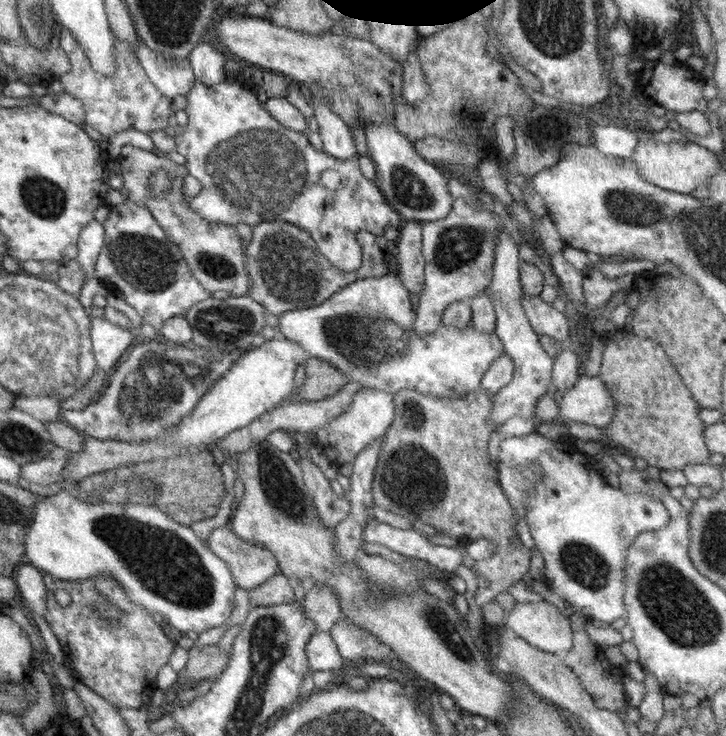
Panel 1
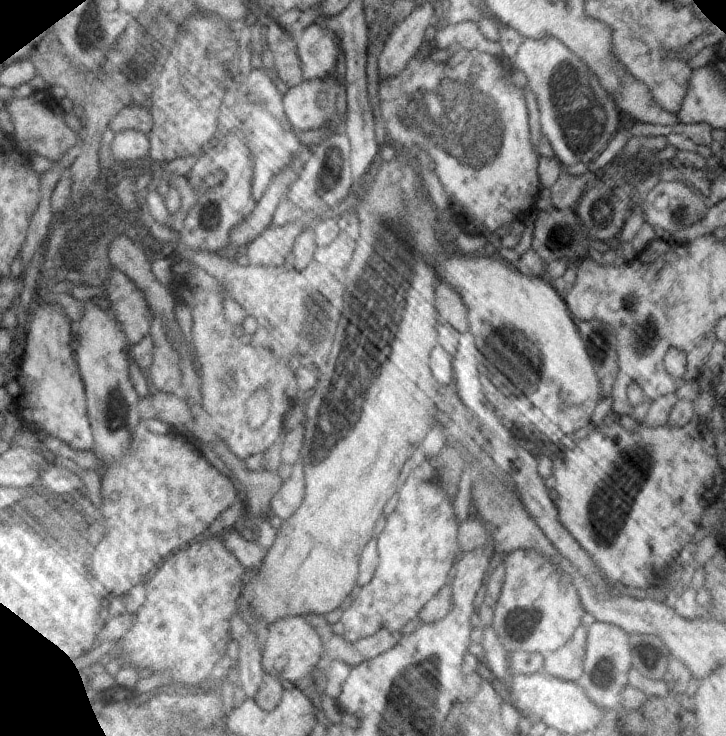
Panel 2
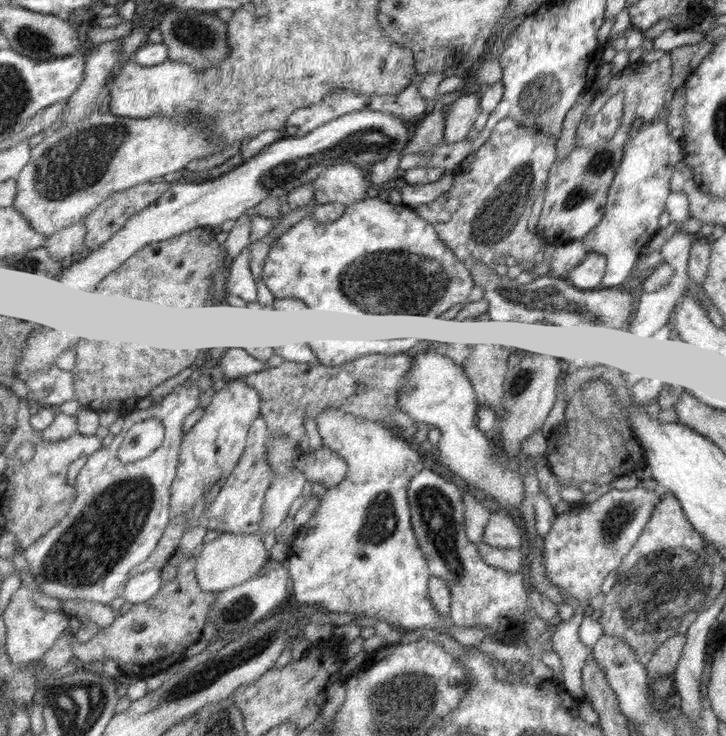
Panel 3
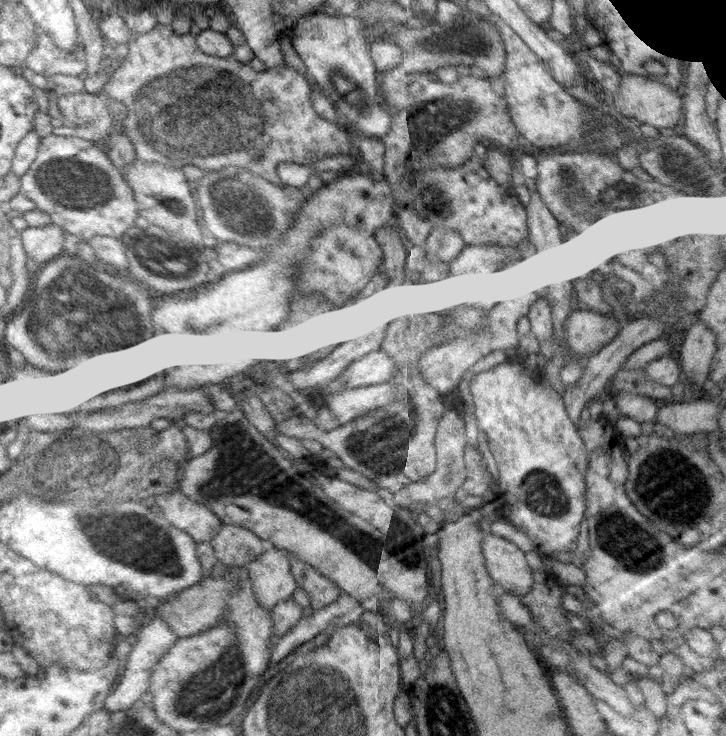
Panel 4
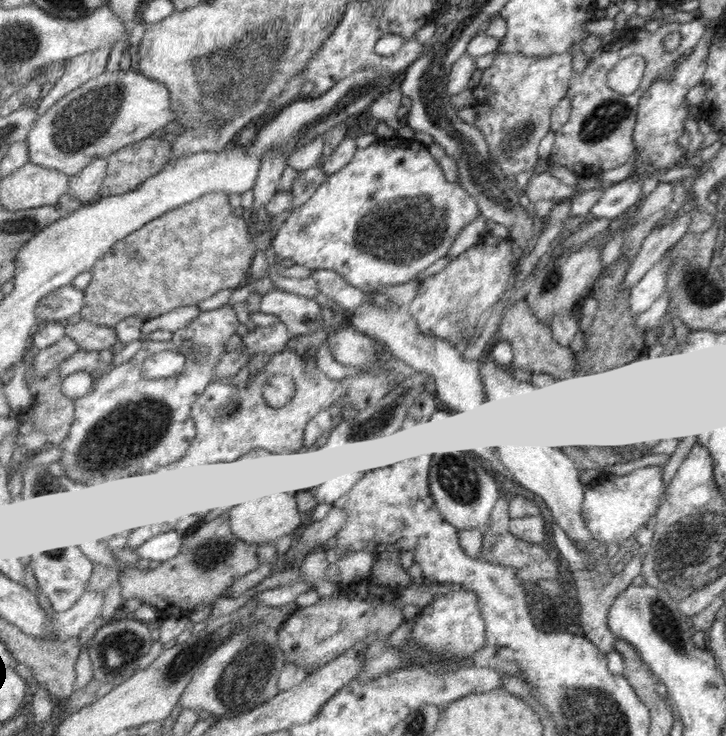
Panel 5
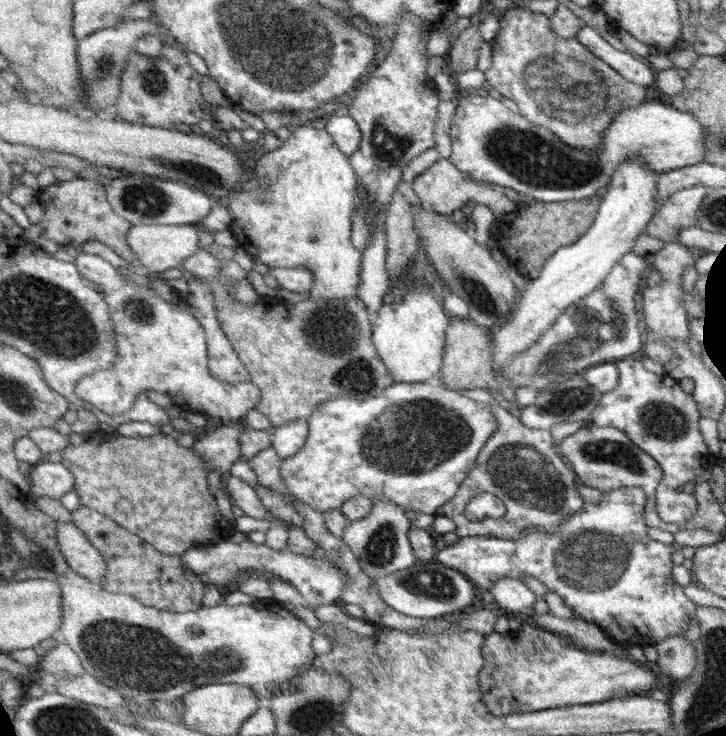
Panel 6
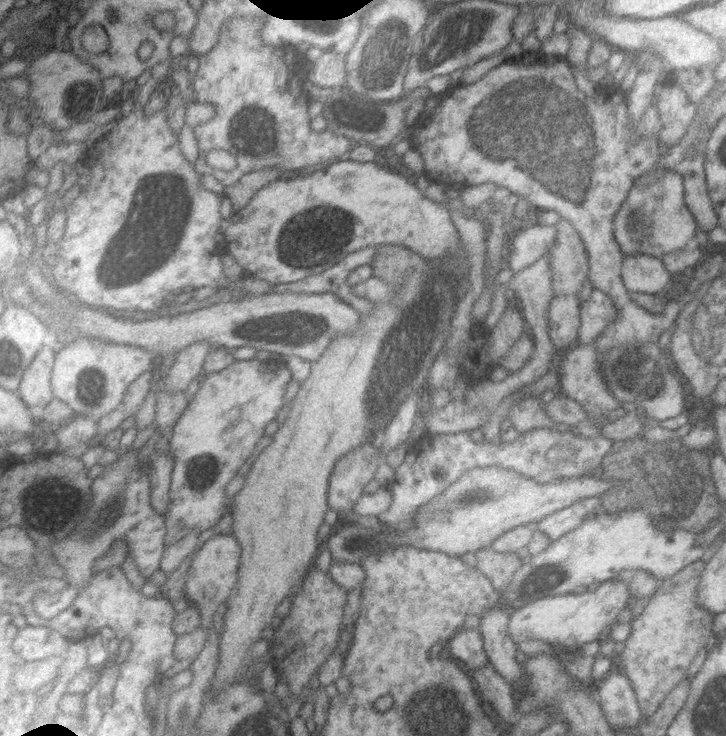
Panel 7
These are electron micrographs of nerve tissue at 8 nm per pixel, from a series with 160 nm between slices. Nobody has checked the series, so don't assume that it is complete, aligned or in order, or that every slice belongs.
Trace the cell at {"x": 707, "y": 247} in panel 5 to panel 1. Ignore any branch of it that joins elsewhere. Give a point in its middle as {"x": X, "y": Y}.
{"x": 48, "y": 472}

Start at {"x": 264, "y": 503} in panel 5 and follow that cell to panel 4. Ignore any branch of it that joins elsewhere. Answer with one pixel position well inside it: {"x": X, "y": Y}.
{"x": 506, "y": 563}

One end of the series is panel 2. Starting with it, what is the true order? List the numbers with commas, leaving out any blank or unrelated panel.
2, 7, 4, 1, 6, 3, 5

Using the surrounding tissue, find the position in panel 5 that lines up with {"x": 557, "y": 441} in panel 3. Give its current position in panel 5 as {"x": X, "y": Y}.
{"x": 574, "y": 350}

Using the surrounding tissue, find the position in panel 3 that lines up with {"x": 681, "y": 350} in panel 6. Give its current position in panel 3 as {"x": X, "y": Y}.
{"x": 673, "y": 268}

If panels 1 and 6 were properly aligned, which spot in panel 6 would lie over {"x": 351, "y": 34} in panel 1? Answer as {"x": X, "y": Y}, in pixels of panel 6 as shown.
{"x": 555, "y": 713}

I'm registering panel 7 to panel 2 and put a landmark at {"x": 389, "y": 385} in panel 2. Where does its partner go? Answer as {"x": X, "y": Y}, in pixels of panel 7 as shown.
{"x": 367, "y": 346}

